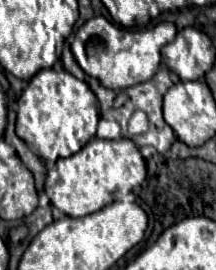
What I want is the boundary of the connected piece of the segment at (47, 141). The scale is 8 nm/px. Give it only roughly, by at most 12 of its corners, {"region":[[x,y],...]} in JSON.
{"region":[[67,71],[37,73],[17,135],[45,161],[95,137],[97,99]]}

